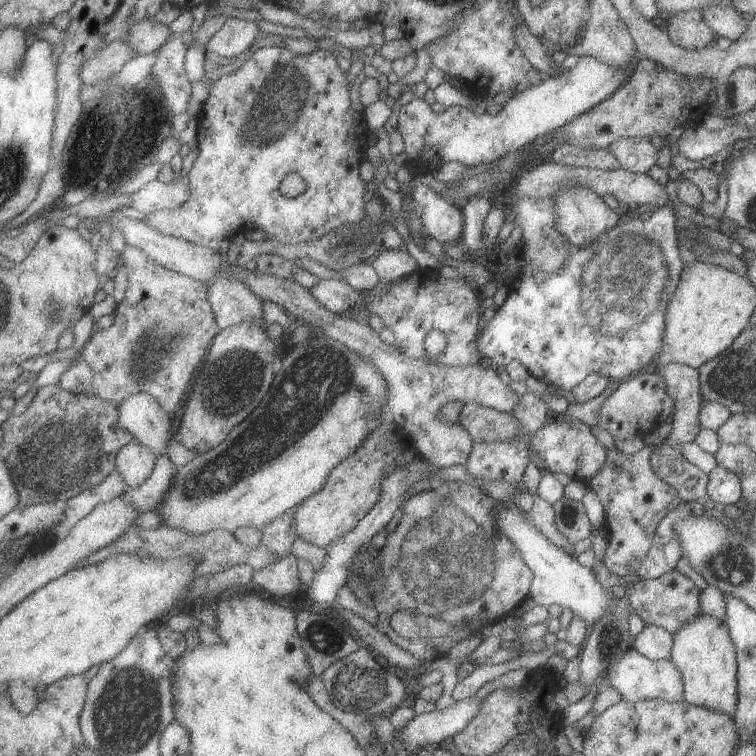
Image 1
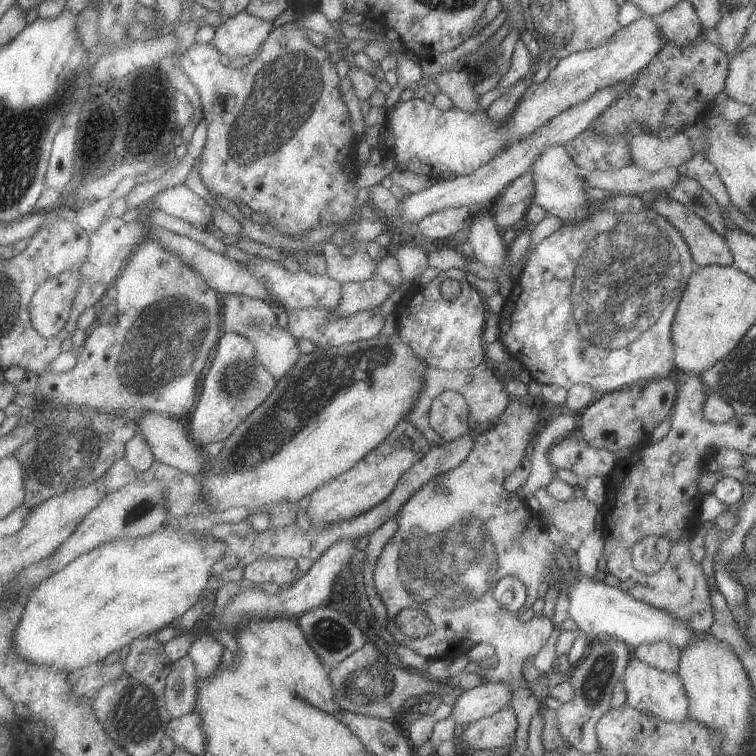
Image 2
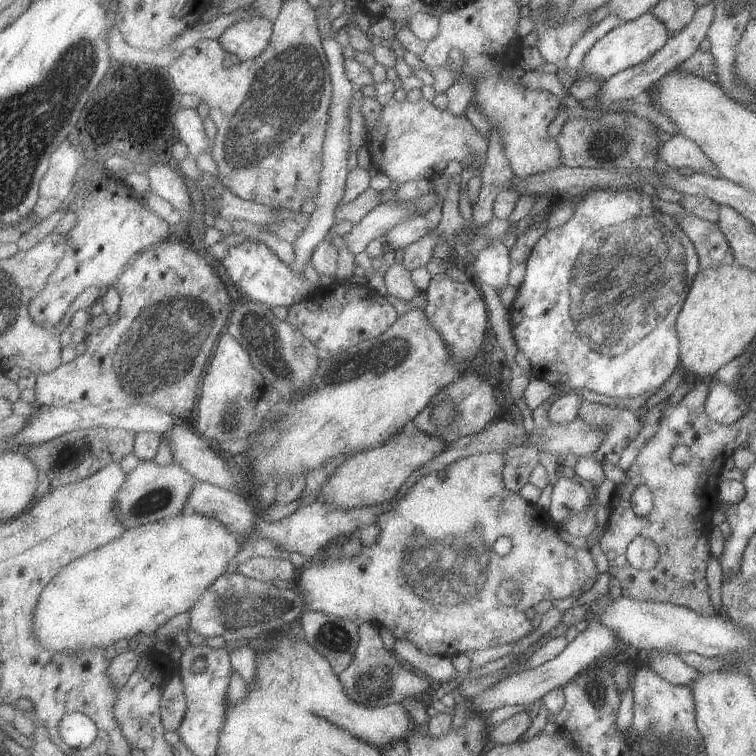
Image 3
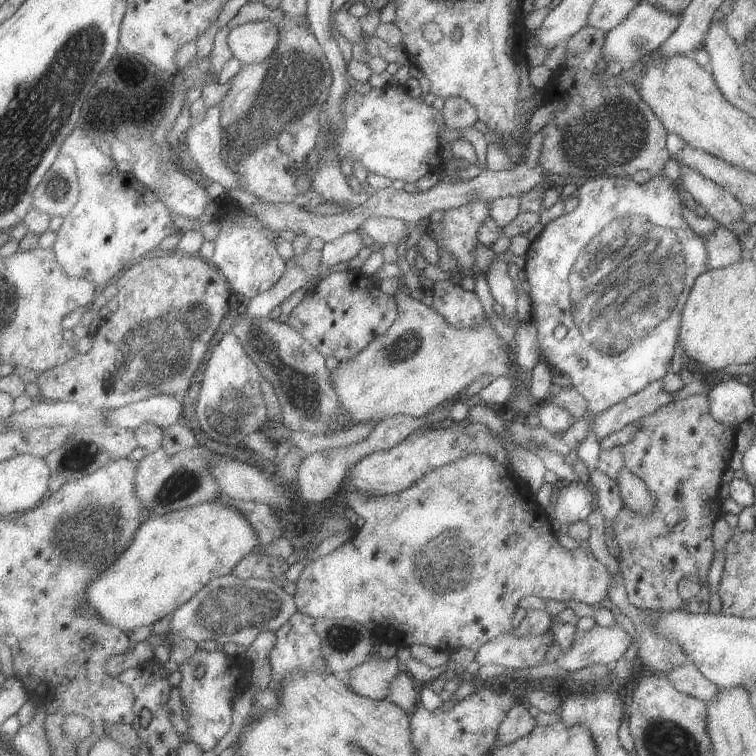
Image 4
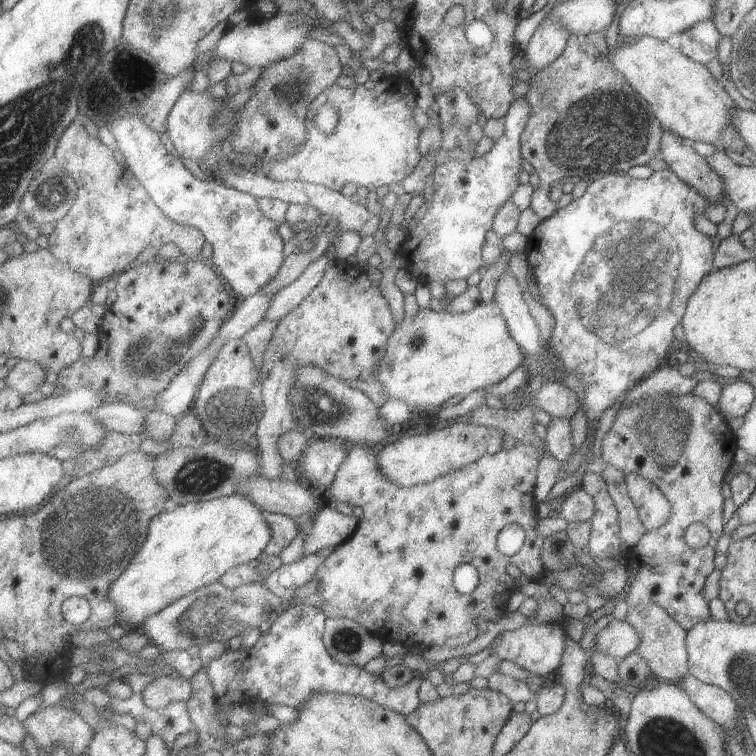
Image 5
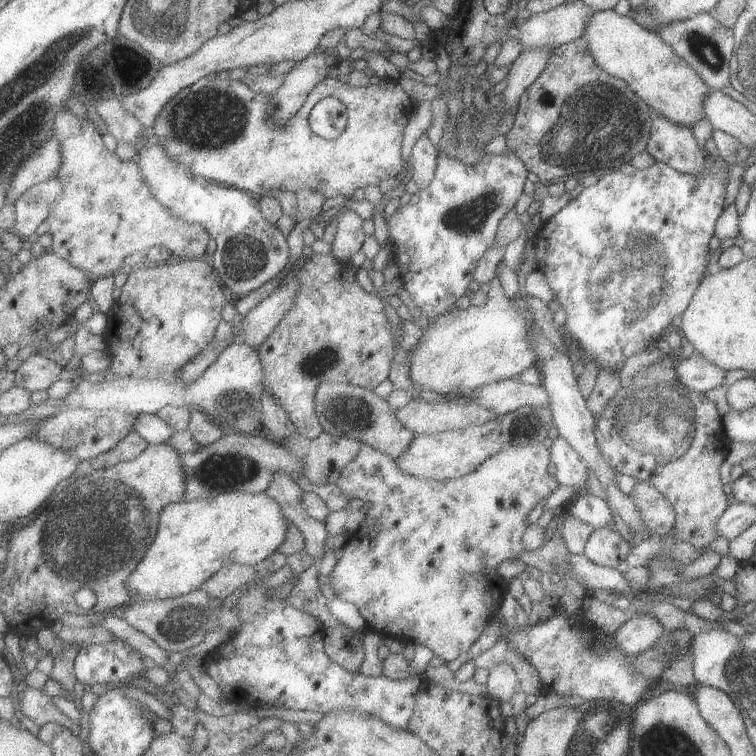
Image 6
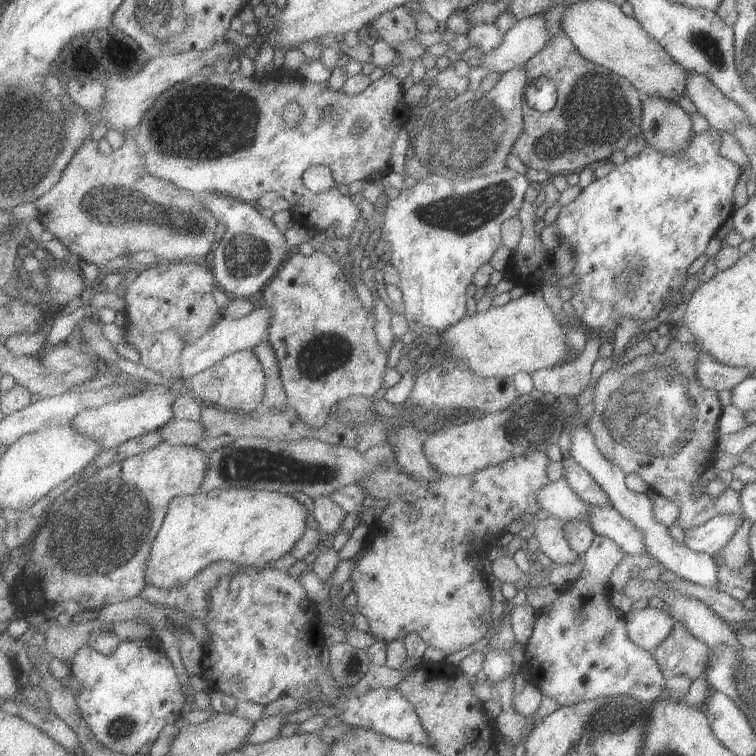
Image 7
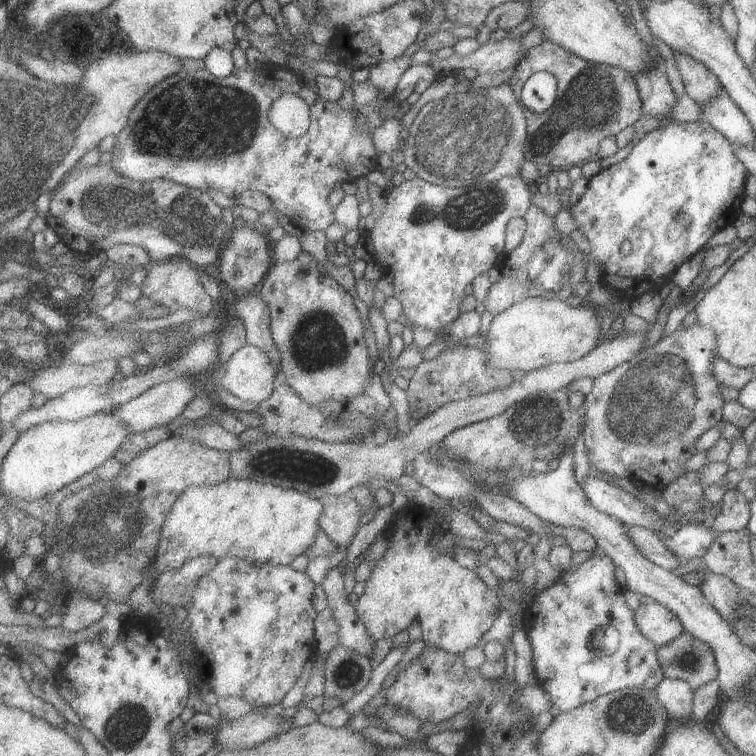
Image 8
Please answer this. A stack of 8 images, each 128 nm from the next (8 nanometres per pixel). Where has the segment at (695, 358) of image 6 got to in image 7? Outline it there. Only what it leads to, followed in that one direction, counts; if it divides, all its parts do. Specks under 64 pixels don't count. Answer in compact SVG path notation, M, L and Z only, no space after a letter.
M705 351L699 352L697 360L695 360L695 378L697 378L697 386L715 390L731 390L741 380L749 377L752 367L730 367L717 362L711 358Z

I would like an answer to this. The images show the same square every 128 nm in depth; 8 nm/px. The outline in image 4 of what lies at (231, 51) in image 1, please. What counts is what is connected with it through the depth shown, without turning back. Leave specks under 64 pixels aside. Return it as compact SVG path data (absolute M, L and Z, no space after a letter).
M248 22L232 28L228 43L241 64L265 62L279 46L280 28L273 22Z

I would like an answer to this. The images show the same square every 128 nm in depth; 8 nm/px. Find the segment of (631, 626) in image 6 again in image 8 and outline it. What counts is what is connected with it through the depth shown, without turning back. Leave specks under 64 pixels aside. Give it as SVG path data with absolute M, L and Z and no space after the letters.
M653 599L633 610L633 622L637 632L641 632L641 636L645 636L645 640L649 640L655 648L677 638L684 631L677 616Z

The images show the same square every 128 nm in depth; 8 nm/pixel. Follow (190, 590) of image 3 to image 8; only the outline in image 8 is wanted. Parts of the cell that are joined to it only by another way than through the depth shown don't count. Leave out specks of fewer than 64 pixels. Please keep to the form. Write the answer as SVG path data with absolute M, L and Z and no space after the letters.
M244 478L227 479L213 486L203 484L189 487L180 494L180 499L173 506L172 512L169 512L164 524L160 548L153 562L157 572L151 576L151 584L155 585L167 570L179 570L189 560L203 555L223 558L231 554L241 560L248 560L251 564L293 564L295 558L305 555L315 544L317 534L322 529L320 518L323 511L324 504L321 499L313 498L305 492Z

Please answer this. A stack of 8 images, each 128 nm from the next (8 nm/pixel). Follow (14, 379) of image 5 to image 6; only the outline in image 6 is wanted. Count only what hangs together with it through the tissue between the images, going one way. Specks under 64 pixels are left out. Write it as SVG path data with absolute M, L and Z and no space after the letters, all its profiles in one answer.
M35 352L15 370L15 384L30 393L49 390L49 386L61 378L61 369L59 362Z

